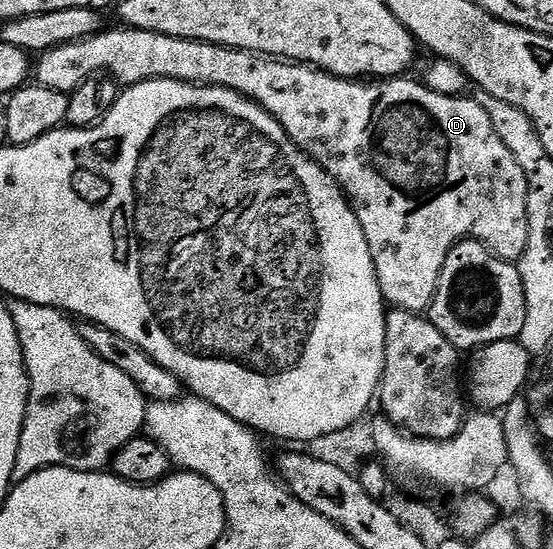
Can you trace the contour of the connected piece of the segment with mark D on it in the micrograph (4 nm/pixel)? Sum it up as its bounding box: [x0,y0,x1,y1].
[33,26,531,313]

